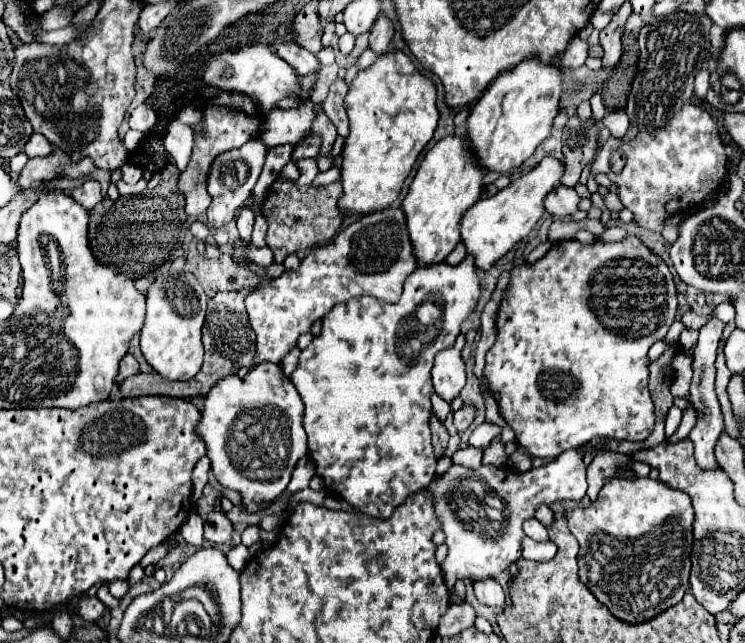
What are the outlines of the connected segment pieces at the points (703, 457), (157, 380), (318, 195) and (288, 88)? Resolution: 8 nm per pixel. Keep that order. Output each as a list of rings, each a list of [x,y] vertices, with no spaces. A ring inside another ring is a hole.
[[[716,317],[708,319],[708,323],[700,329],[700,339],[696,343],[694,363],[692,363],[694,377],[692,377],[692,387],[690,387],[690,401],[698,411],[698,421],[696,421],[694,429],[690,431],[690,441],[694,443],[694,457],[696,457],[698,467],[706,469],[706,471],[720,469],[720,465],[716,461],[716,455],[714,455],[714,445],[716,445],[720,433],[724,431],[724,419],[722,419],[720,403],[718,403],[718,397],[716,397],[716,391],[714,391],[714,377],[716,377],[714,361],[716,361],[716,349],[718,349],[718,341],[720,341],[720,335],[722,335],[724,327],[726,325],[720,319],[716,319]]]
[[[242,289],[242,291],[226,291],[226,293],[216,293],[210,301],[208,301],[208,313],[206,313],[206,323],[202,327],[202,343],[204,343],[204,349],[206,349],[206,355],[204,355],[204,365],[200,369],[200,373],[190,379],[188,383],[186,381],[168,381],[164,379],[162,375],[158,373],[138,373],[138,375],[132,375],[128,379],[124,379],[120,383],[120,391],[122,391],[122,397],[128,399],[128,397],[140,397],[140,395],[152,395],[152,391],[164,391],[164,395],[168,397],[188,397],[188,399],[194,399],[194,397],[200,397],[206,393],[224,377],[228,375],[234,375],[240,367],[254,367],[252,363],[252,357],[254,357],[254,349],[256,349],[256,335],[252,333],[250,329],[250,323],[248,323],[248,315],[246,315],[246,309],[244,309],[244,299],[252,293],[254,289]]]
[[[278,177],[260,207],[260,213],[266,217],[270,229],[266,235],[266,245],[274,251],[274,261],[282,263],[286,255],[312,249],[316,245],[326,243],[330,237],[334,237],[342,225],[342,209],[338,207],[338,199],[342,195],[340,181],[316,187],[306,185],[298,187],[292,179]]]
[[[260,43],[258,45],[240,45],[234,51],[226,49],[226,51],[214,53],[206,61],[206,69],[202,73],[202,79],[210,87],[224,89],[224,91],[248,93],[264,113],[278,109],[278,103],[282,99],[290,99],[290,97],[300,95],[302,87],[298,83],[298,77],[300,77],[298,71],[292,69],[292,65],[288,65],[284,59],[280,59],[272,47],[260,45]]]

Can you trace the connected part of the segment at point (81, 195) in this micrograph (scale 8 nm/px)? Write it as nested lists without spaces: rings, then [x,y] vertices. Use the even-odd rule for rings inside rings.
[[[90,179],[90,181],[86,181],[82,187],[74,189],[74,191],[70,193],[70,197],[74,197],[84,209],[92,209],[94,205],[98,205],[98,203],[102,201],[100,183],[94,181],[94,179]]]

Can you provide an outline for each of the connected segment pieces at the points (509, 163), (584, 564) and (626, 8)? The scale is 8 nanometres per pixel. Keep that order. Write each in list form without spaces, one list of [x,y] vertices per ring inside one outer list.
[[[528,57],[514,69],[500,73],[476,101],[468,117],[466,139],[480,163],[488,171],[498,173],[520,167],[550,135],[554,117],[560,111],[562,91],[564,71],[552,63],[542,63],[538,57]]]
[[[652,477],[610,479],[600,489],[598,499],[590,509],[574,509],[568,513],[568,527],[580,543],[580,579],[584,579],[584,585],[588,585],[588,589],[612,611],[614,617],[632,623],[648,621],[676,605],[688,591],[692,567],[690,553],[694,545],[694,507],[692,499],[684,491],[662,485],[662,481]]]
[[[626,1],[614,13],[608,27],[604,27],[600,31],[600,45],[604,49],[604,57],[602,57],[604,67],[614,67],[620,61],[620,55],[622,55],[622,31],[624,31],[624,23],[626,23],[630,13],[632,13],[632,5],[630,5],[630,1]]]

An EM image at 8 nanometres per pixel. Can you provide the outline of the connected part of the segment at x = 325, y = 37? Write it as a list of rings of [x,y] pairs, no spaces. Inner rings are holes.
[[[334,18],[327,19],[323,23],[323,35],[322,35],[322,45],[323,47],[327,47],[331,44],[331,41],[335,37],[335,25],[336,22]]]

